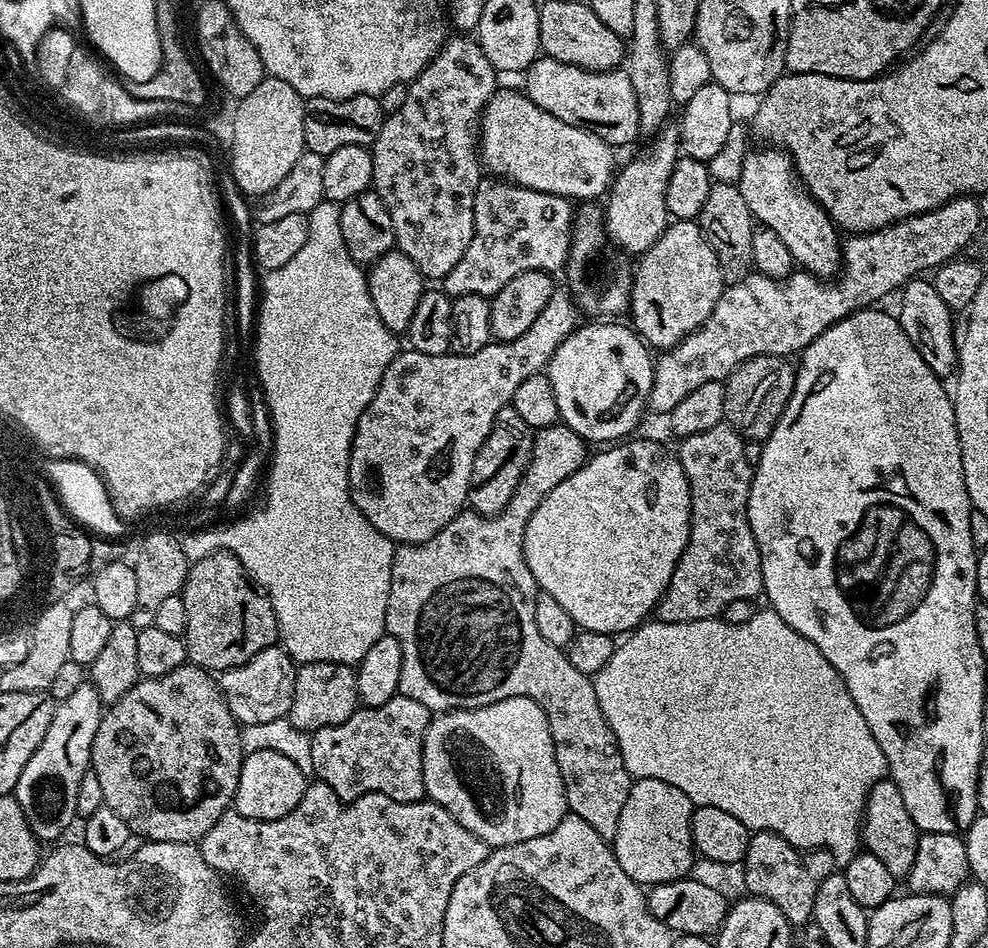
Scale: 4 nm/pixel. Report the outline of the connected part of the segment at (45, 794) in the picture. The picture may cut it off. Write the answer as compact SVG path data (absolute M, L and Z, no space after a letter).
M91 682L78 686L70 698L57 703L46 738L42 738L38 750L34 750L30 762L26 762L26 770L22 770L18 778L14 789L16 801L22 806L32 833L41 842L59 841L59 836L72 823L77 823L78 785L82 782L82 774L90 770L94 734L98 734L101 715L102 701L98 690Z

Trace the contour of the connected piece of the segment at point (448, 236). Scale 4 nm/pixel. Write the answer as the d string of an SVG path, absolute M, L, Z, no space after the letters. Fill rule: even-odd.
M452 34L445 39L444 45L440 48L440 53L432 59L428 66L424 68L420 73L416 75L416 79L412 81L411 84L407 85L408 93L406 94L406 102L402 102L401 108L399 110L394 110L394 114L384 117L384 125L382 130L378 134L378 138L374 143L371 144L372 150L372 161L374 162L374 174L372 175L372 188L378 194L378 198L382 198L382 206L386 206L387 212L390 213L390 222L394 222L394 238L396 239L396 248L402 253L406 254L406 258L410 258L410 262L414 262L414 266L418 266L418 270L425 278L425 281L436 282L443 281L446 274L450 274L450 270L454 270L454 266L458 266L458 262L462 262L462 254L466 254L466 246L470 246L470 238L474 234L474 198L476 197L476 191L480 185L482 179L482 165L478 159L477 153L474 151L474 125L477 123L478 117L481 112L484 111L484 107L490 102L490 98L498 91L498 83L496 84L496 79L498 79L498 73L494 66L490 66L490 58L486 58L486 54L482 54L479 44L476 43L475 39L468 34Z

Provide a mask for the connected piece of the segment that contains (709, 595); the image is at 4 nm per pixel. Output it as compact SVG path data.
M727 422L683 437L679 444L678 455L690 486L692 525L686 550L674 566L670 586L656 603L654 616L662 622L714 620L730 602L755 601L764 591L762 558L748 521L754 464L748 461L744 437Z

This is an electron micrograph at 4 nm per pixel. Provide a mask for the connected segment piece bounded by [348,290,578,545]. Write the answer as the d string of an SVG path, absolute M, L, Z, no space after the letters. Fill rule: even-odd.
M556 290L553 291L550 302L546 302L546 310L542 310L542 314L538 314L538 318L534 318L530 330L526 330L526 334L521 334L519 338L490 342L485 348L478 350L478 354L431 356L430 354L418 354L411 350L404 350L393 358L386 374L382 374L382 382L378 386L374 398L366 406L362 418L358 418L358 426L352 439L350 462L348 463L348 489L352 492L352 500L376 530L397 545L421 544L434 538L434 534L438 534L438 530L445 528L459 512L465 511L468 504L468 492L472 488L471 470L474 467L475 455L478 454L482 444L486 442L487 436L495 424L495 418L500 410L511 405L514 390L518 390L518 385L521 382L526 382L526 378L530 378L534 373L544 372L547 369L554 350L558 350L558 346L578 326L576 316L578 317L578 309L572 303L572 297L568 295L567 291Z

